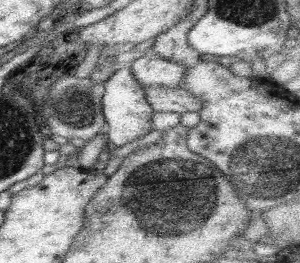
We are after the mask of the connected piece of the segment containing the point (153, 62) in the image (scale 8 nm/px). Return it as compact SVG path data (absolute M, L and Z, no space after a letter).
M152 50L135 59L131 71L144 87L158 85L176 88L181 85L186 76L186 66L159 57L158 53Z

